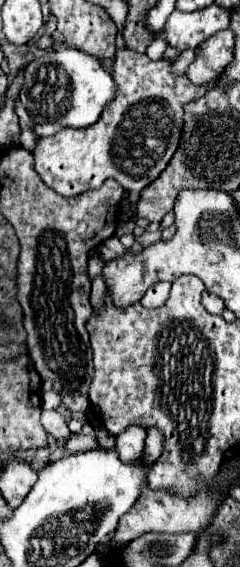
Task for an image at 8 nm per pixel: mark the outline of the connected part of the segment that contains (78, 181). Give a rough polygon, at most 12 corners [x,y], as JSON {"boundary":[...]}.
{"boundary":[[116,49],[98,123],[42,137],[64,197],[108,177],[140,193],[170,163],[184,105],[220,87]]}

